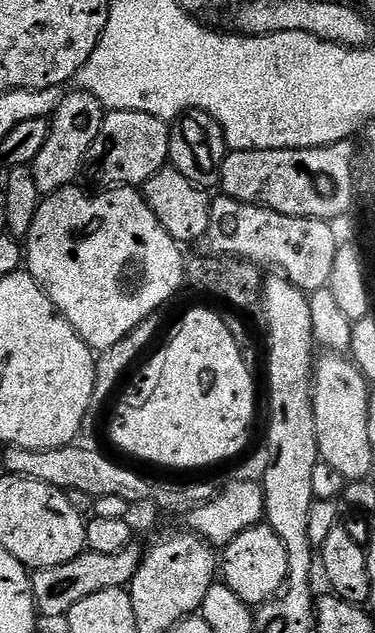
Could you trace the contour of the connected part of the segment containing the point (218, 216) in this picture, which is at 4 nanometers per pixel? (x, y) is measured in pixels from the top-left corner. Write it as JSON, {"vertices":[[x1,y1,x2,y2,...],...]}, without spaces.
{"vertices":[[223,193,217,196,211,200,210,221,202,240,207,254,247,259,257,265,273,263,283,278,305,293,328,286,330,273,334,273,334,257,340,248,334,241,329,220,283,215,255,203,240,203]]}

